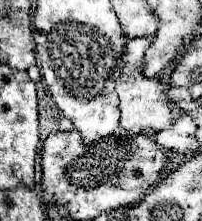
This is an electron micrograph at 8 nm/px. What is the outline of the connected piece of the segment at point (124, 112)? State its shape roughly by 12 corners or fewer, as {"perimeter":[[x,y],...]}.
{"perimeter":[[130,54],[118,80],[120,126],[168,128],[180,108],[162,78],[146,78]]}

